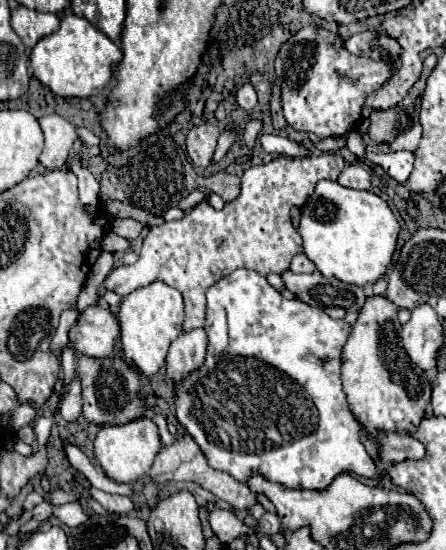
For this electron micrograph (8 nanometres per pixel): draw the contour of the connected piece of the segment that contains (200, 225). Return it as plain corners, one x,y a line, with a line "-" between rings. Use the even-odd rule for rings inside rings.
323,153
319,157
303,157
303,159
275,159
269,161
265,165
257,165
251,167
243,173
243,183
241,183
241,193
235,201
227,203
221,211
215,211
209,203
199,203
197,207
189,209
187,215
179,221
171,221
171,223
163,223
163,225
155,225
149,227
145,239
143,239
143,247
139,253
139,261
135,265
121,265
117,269
113,269
103,283
97,289
97,295
103,297
105,291
115,291
121,297
137,291
137,287
147,287
153,281
163,281
169,287
175,287
177,291
181,291
183,301
185,301
185,323
183,323
183,331
193,331
197,327
203,327
205,321
205,291
217,283
217,279
229,275
231,271
245,267
245,269
253,269
261,275
269,275
269,273
277,273
281,275
281,271
289,269
291,259
303,251
301,247
301,235
297,233
297,229
291,223
289,211
293,205
303,205
307,201
307,197
315,191
317,181
321,179
331,179
337,181
339,173
345,167
345,159
341,155
335,153

